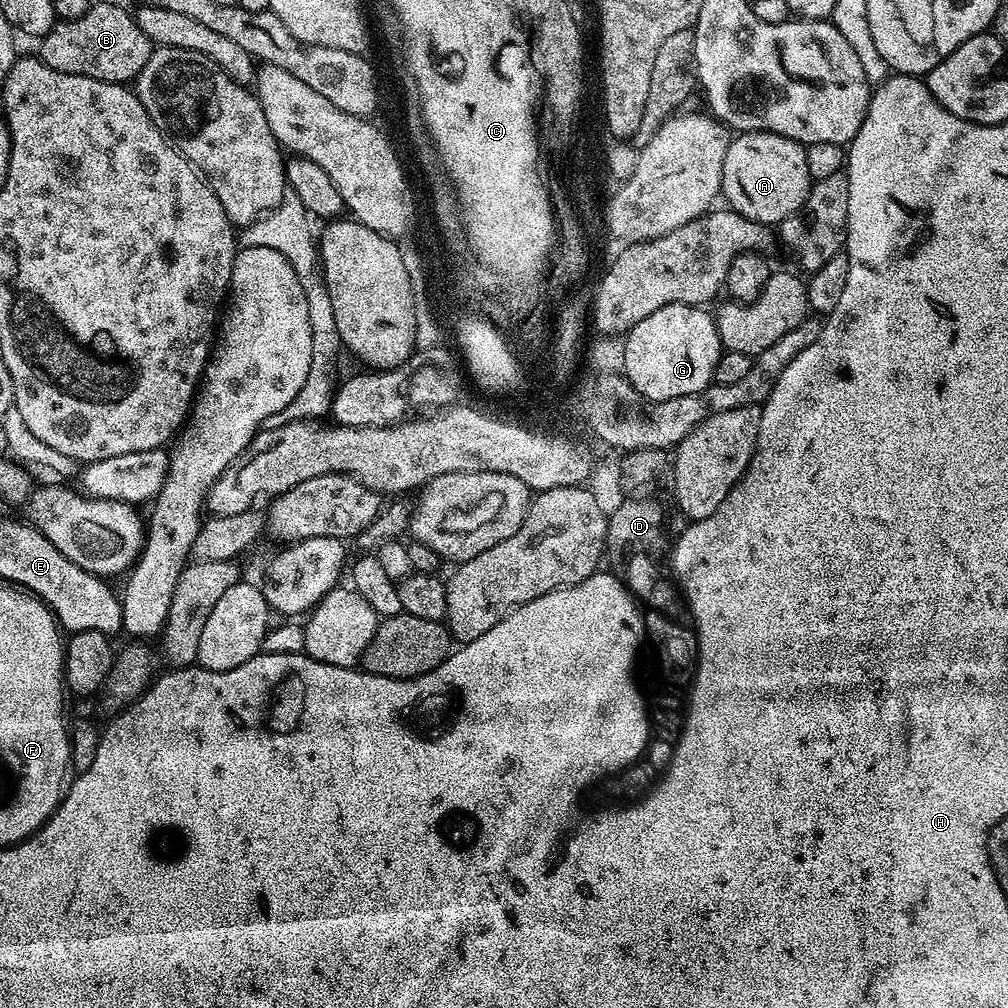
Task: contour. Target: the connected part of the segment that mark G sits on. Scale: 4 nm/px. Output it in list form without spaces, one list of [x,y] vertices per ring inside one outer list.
[[[667,304],[662,306],[662,310],[654,310],[650,318],[642,318],[638,326],[627,332],[622,372],[638,390],[638,394],[647,400],[682,398],[686,394],[698,394],[712,383],[714,366],[718,366],[722,345],[713,313],[704,311],[708,310],[695,304]]]

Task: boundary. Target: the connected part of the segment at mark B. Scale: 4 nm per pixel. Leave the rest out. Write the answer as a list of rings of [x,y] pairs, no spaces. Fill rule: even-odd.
[[[99,2],[93,3],[82,18],[57,22],[39,44],[40,61],[62,74],[78,74],[89,82],[101,80],[123,85],[135,81],[154,51],[152,40],[142,34],[131,11]]]

